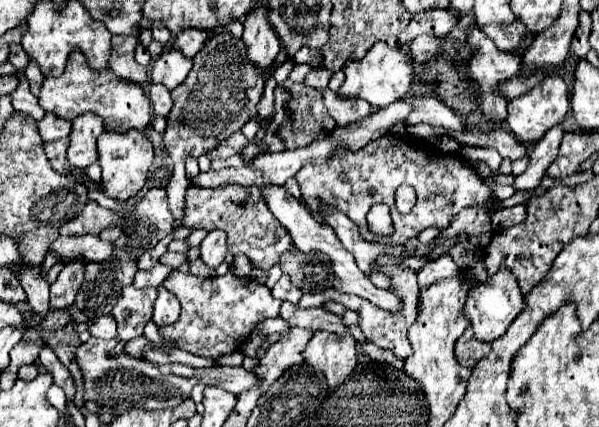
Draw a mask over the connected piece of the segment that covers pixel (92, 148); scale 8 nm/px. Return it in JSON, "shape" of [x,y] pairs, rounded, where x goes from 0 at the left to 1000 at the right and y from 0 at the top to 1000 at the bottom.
{"shape":[[[134,269],[120,283],[120,307],[114,316],[117,340],[110,354],[110,372],[120,391],[144,396],[157,377],[164,377],[164,340],[160,326],[174,307],[174,288],[164,269]]]}

